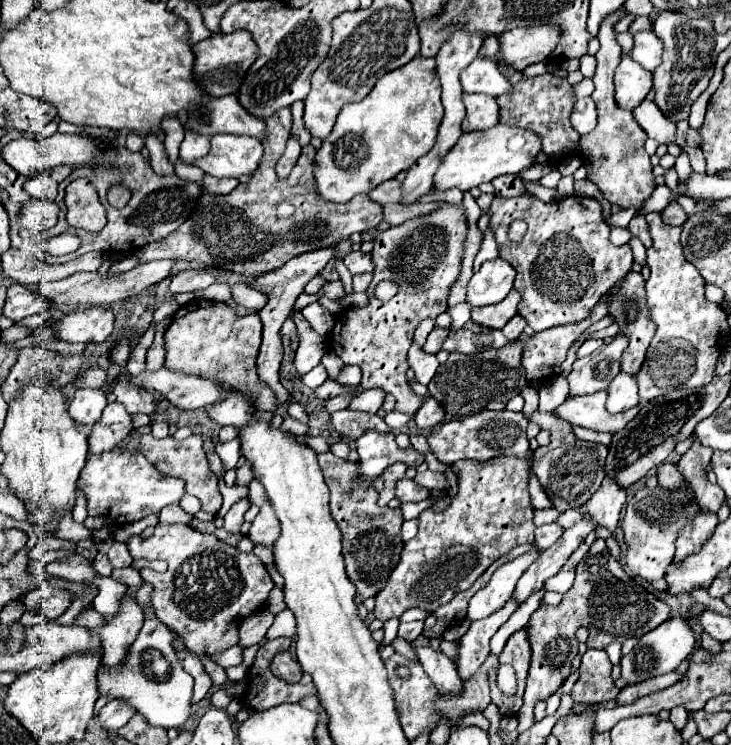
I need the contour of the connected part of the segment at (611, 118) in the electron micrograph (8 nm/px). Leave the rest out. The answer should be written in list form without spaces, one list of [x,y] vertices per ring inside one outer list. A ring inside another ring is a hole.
[[[616,11],[616,13],[610,13],[608,17],[604,17],[604,21],[600,23],[600,31],[598,31],[600,51],[596,53],[598,67],[596,67],[596,75],[592,79],[596,85],[592,99],[596,101],[596,107],[598,107],[598,125],[592,133],[582,135],[580,157],[582,157],[582,163],[586,163],[588,179],[600,187],[600,191],[606,195],[606,199],[610,203],[620,205],[624,209],[628,209],[628,207],[640,209],[640,205],[644,203],[644,197],[648,197],[648,193],[652,193],[652,189],[654,189],[654,175],[652,175],[650,157],[644,151],[644,141],[648,139],[648,135],[634,121],[630,111],[624,111],[616,105],[614,85],[612,85],[614,69],[622,57],[622,49],[616,41],[614,25],[626,15],[628,15],[626,11]]]

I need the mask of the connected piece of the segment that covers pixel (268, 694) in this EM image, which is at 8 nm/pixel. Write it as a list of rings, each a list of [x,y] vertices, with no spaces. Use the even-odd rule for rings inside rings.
[[[278,637],[274,641],[266,641],[258,649],[258,655],[246,675],[246,689],[242,693],[244,707],[248,707],[252,711],[264,711],[274,705],[298,703],[300,699],[308,697],[308,695],[316,695],[314,683],[290,685],[290,683],[274,677],[270,671],[270,663],[272,663],[274,655],[284,649],[290,649],[292,641],[294,641],[294,637]]]

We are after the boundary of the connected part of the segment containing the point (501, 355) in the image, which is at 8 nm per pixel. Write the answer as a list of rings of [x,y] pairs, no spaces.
[[[512,341],[500,349],[488,349],[476,355],[450,353],[448,361],[438,367],[438,373],[432,377],[428,391],[444,407],[446,419],[460,419],[470,413],[486,409],[488,403],[500,401],[506,403],[526,387],[526,373],[522,369],[522,351],[520,341]]]

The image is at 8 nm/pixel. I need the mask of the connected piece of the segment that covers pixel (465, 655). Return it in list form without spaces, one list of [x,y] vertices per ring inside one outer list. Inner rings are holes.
[[[510,597],[506,601],[506,605],[502,609],[498,609],[496,613],[478,619],[470,625],[468,633],[460,639],[460,651],[458,651],[458,675],[460,679],[468,679],[472,677],[472,673],[476,673],[476,669],[484,663],[484,659],[490,653],[490,639],[492,635],[498,631],[500,625],[504,625],[508,621],[508,617],[520,607],[520,603]]]

